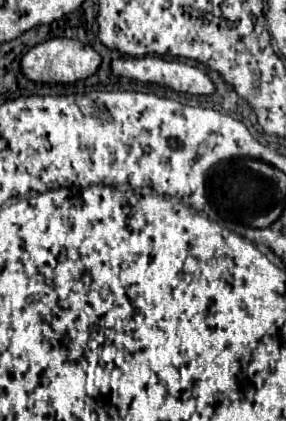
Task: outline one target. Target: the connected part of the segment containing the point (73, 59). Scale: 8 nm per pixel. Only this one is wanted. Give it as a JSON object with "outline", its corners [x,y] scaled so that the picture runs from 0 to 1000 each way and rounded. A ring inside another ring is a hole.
{"outline":[[[245,90],[161,95],[105,114],[70,143],[77,176],[112,195],[154,195],[154,200],[238,200],[238,195],[294,190],[322,181],[343,166],[343,157],[350,157],[343,124],[322,109],[287,105],[273,95],[245,95]]]}

